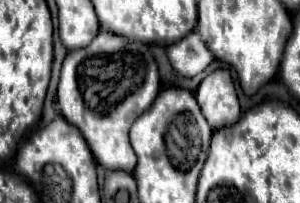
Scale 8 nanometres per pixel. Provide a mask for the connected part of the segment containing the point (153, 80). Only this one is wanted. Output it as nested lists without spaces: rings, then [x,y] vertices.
[[[101,30],[85,50],[65,56],[57,88],[59,114],[85,136],[95,160],[107,170],[133,172],[137,156],[129,144],[129,128],[159,94],[159,70],[149,46],[125,42]]]

